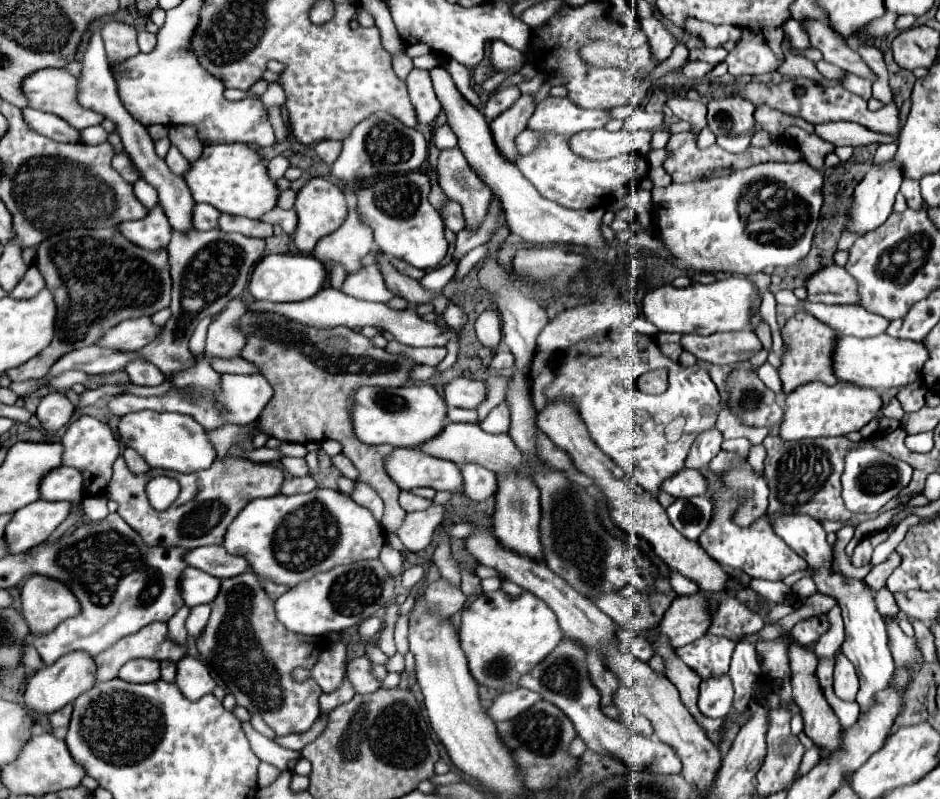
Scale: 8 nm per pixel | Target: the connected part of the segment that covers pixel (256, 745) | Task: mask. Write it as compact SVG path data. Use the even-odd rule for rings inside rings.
M250 722L242 723L243 730L250 740L250 746L254 750L254 754L262 760L262 762L268 762L280 770L286 770L288 768L288 762L290 760L298 760L300 758L300 752L294 752L294 750L286 750L278 744L274 744L270 738L262 736L260 732L256 732Z

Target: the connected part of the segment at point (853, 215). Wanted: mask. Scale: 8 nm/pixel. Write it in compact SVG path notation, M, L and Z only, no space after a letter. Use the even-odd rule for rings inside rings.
M896 158L882 162L882 164L874 164L870 168L870 172L860 180L860 184L854 190L854 198L852 198L852 206L848 208L850 212L850 222L846 224L846 230L850 232L858 232L860 236L868 234L870 230L878 228L880 224L886 222L886 218L892 212L892 204L894 204L894 196L900 190L904 176L902 176L902 166L898 164Z

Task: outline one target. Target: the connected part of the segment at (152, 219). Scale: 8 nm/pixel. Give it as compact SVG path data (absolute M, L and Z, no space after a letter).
M158 204L158 208L154 208L154 212L148 212L148 216L142 220L118 224L118 230L132 244L136 244L144 250L150 250L150 252L162 250L170 242L170 224L168 224L166 214L162 212L160 204Z

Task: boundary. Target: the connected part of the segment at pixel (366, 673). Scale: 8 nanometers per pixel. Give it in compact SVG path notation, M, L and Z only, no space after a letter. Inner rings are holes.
M366 656L362 658L352 658L346 666L346 678L352 682L356 694L370 694L378 690L382 684L374 680L370 674L370 660Z

